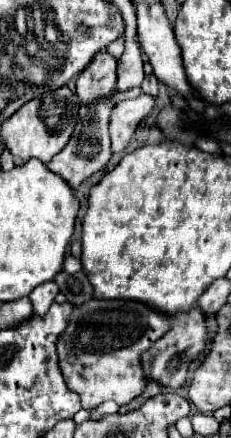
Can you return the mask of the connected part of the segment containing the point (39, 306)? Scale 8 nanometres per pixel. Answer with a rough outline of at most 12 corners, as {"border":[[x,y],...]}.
{"border":[[43,282],[29,294],[33,310],[43,316],[59,288]]}

